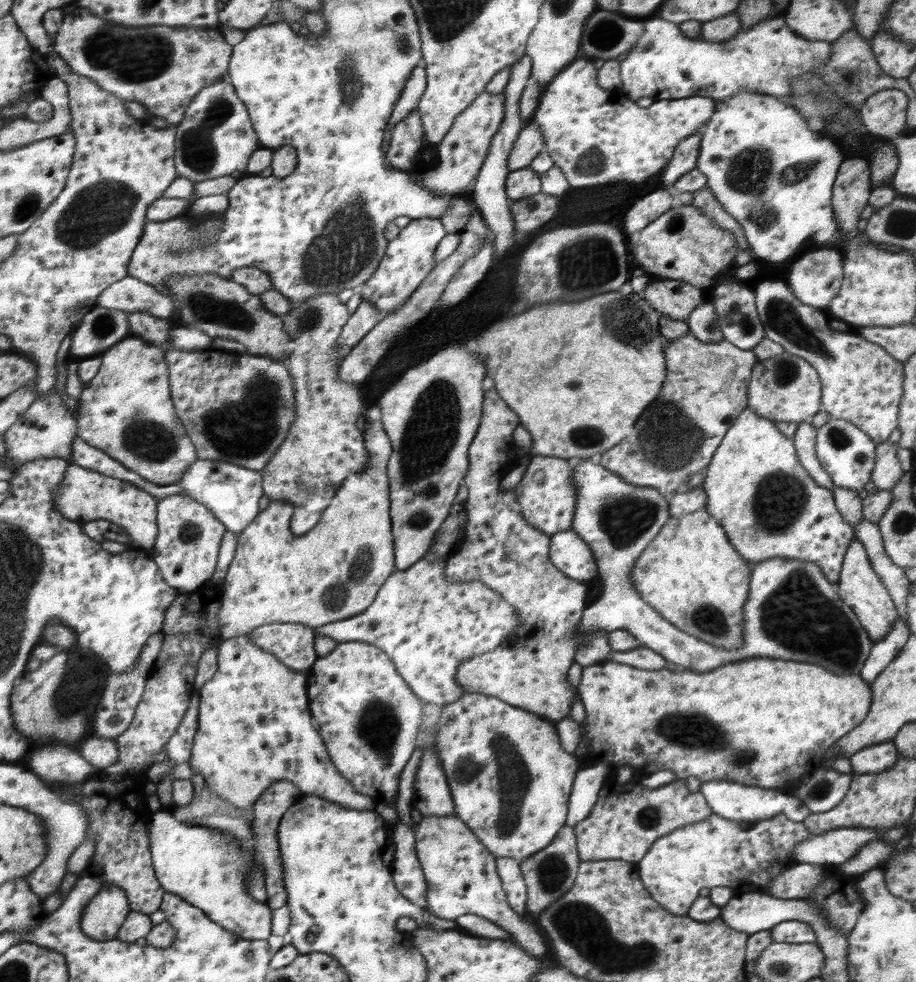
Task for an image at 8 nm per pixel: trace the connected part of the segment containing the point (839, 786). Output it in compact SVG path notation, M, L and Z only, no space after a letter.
M820 767L801 780L792 795L806 804L810 813L825 813L832 810L848 792L853 775Z

